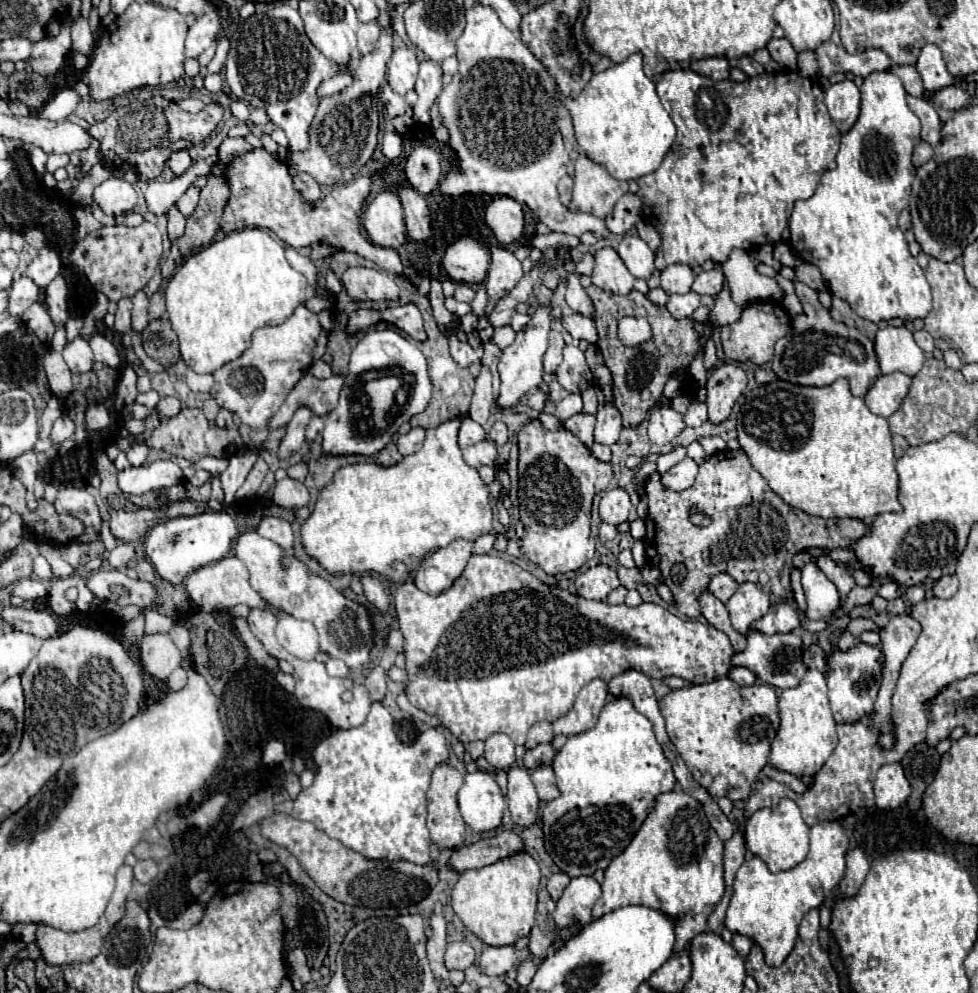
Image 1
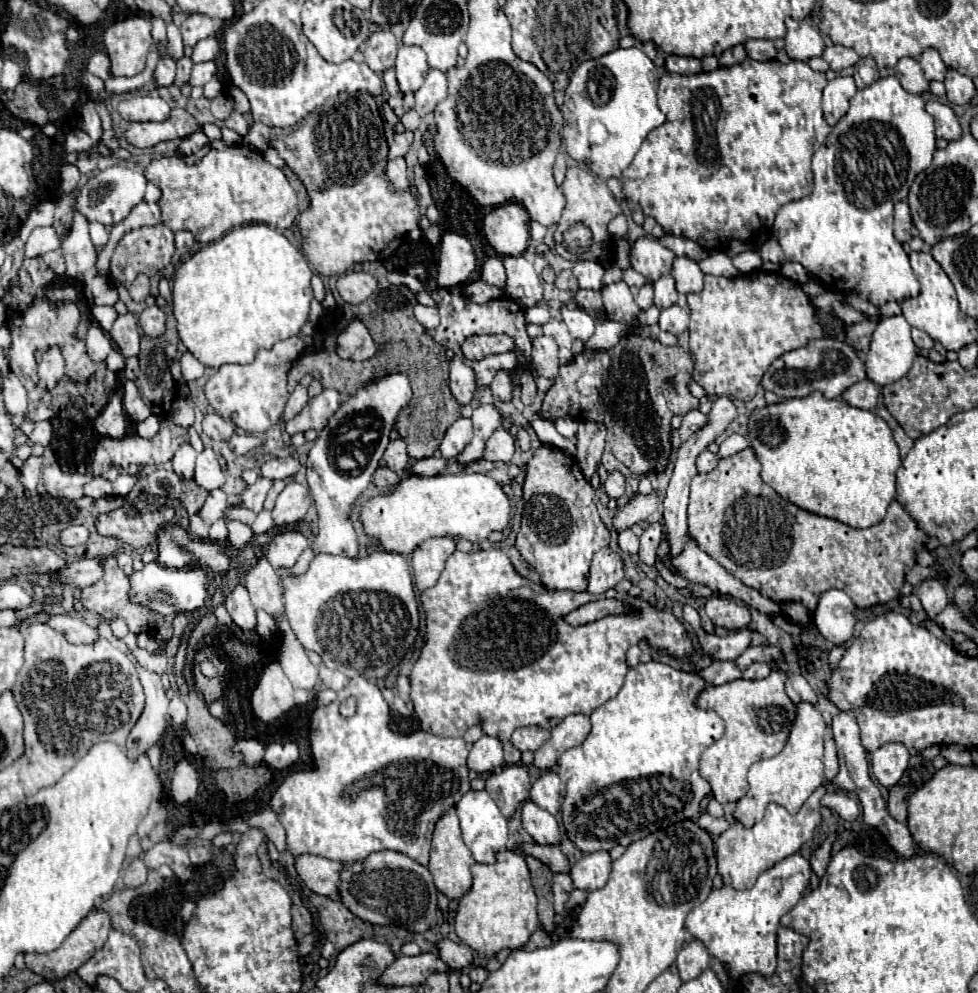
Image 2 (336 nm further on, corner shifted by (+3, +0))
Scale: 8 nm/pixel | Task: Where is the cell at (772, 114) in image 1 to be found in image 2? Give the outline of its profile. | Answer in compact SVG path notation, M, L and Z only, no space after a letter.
M748 58L742 64L736 64L730 68L722 66L714 72L700 72L700 74L692 74L692 76L664 72L660 78L660 86L658 86L658 106L666 114L666 124L662 124L660 128L656 128L648 134L642 148L634 156L632 164L622 174L620 180L624 184L626 196L630 200L636 200L640 204L642 212L646 216L652 216L664 230L668 230L674 236L690 238L690 240L698 242L704 250L726 250L732 240L750 242L756 232L760 232L764 228L772 228L774 216L782 204L786 204L790 200L804 198L812 188L810 160L812 160L814 152L822 146L826 136L832 132L832 128L826 124L826 120L822 116L822 90L826 88L826 84L828 84L828 80L824 74L814 72L814 70L810 70L808 64L794 62L794 60L790 64L782 64L778 60L756 62L756 60Z

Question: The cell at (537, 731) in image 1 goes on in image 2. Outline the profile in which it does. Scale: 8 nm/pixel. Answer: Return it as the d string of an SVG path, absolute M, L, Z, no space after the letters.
M526 726L526 728L518 728L512 734L512 744L520 752L526 752L526 750L536 752L548 738L550 738L550 732L548 730L538 728L538 726Z

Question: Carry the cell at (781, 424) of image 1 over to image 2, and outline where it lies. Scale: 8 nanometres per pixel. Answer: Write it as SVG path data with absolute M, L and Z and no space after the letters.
M812 392L804 398L790 398L756 408L748 418L746 440L762 464L762 480L784 500L802 510L840 520L852 528L868 528L886 516L886 510L894 500L900 456L888 424L878 414L854 408L842 398L828 400L822 396L822 392Z

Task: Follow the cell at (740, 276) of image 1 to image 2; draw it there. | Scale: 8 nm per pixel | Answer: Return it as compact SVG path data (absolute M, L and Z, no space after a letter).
M750 250L750 252L742 252L742 254L734 256L732 260L734 260L734 266L736 266L742 274L754 272L754 270L758 270L758 268L762 266L760 254L758 254L758 252L752 252L752 250Z

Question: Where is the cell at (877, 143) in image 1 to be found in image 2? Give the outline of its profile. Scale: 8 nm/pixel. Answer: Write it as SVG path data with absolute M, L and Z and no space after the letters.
M886 76L886 78L880 78L876 80L874 84L866 86L864 90L858 90L856 96L850 100L850 110L846 112L846 116L840 120L838 126L832 128L828 140L820 146L820 150L814 154L812 158L812 172L814 172L814 190L810 196L802 198L802 200L796 200L796 202L788 202L780 208L780 212L776 214L776 222L772 226L772 234L774 238L778 238L784 254L786 254L786 260L794 260L794 262L800 262L810 274L814 274L816 278L824 280L820 284L824 284L826 290L830 292L838 292L838 294L858 294L862 300L868 300L870 304L876 304L876 306L882 306L890 300L896 300L896 302L904 302L908 298L916 298L920 294L920 282L910 266L910 260L908 260L908 254L904 252L902 244L896 242L894 234L892 234L892 208L894 208L894 202L902 202L906 200L908 196L908 190L916 178L918 172L922 172L924 168L928 168L932 164L932 154L936 150L936 136L934 136L934 120L932 116L924 110L924 98L922 96L914 96L910 92L906 92L900 84L900 80L896 76Z

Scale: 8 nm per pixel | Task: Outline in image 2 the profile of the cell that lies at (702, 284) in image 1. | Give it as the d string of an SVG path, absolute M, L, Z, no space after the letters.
M678 256L674 260L672 276L676 280L676 288L680 294L690 294L690 292L700 292L704 284L704 274L698 268L698 264L686 256Z

